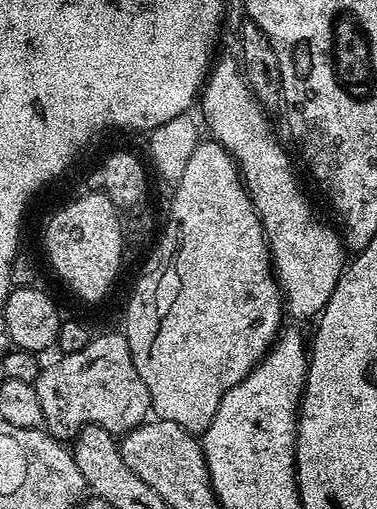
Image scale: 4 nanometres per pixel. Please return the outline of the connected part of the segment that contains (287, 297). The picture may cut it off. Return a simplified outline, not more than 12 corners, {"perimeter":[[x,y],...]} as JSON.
{"perimeter":[[238,60],[199,96],[269,242],[286,312],[316,320],[347,266]]}

